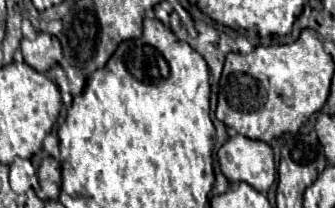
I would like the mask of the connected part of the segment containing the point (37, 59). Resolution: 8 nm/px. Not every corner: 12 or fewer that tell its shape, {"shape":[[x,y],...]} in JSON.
{"shape":[[50,33],[22,39],[24,61],[44,73],[62,59]]}

